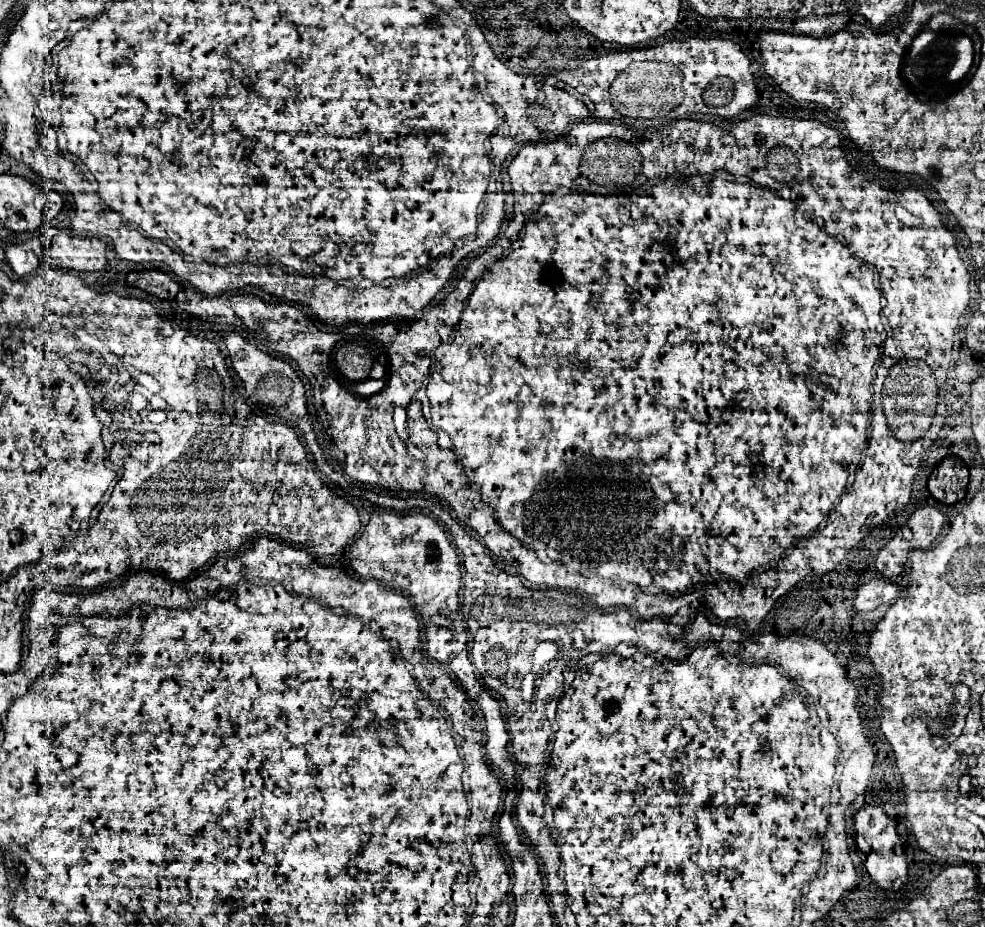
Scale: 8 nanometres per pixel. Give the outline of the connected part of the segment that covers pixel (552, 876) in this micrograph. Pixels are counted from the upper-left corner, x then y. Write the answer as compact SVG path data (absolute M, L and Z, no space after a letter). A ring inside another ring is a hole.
M548 872L546 873L548 877L546 877L547 883L547 890L550 895L553 897L553 900L556 898L560 898L561 895L565 897L565 894L561 894L559 892L565 891L565 883L563 879L561 879L557 872Z

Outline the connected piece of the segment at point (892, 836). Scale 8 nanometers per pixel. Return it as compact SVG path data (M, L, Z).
M878 806L860 808L854 814L854 826L856 826L858 836L862 836L868 842L870 850L872 850L866 856L866 862L864 862L868 874L872 876L872 880L876 880L880 888L900 890L908 880L908 864L906 864L906 856L904 856L904 850L902 850L902 842L896 834L896 828L894 828L894 822L890 820L890 816Z

